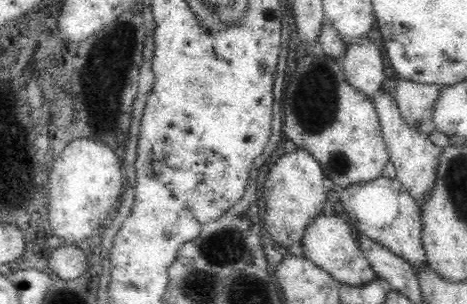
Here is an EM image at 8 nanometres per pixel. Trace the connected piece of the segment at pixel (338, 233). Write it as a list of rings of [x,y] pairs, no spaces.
[[[335,212],[330,215],[322,213],[306,229],[301,250],[306,259],[327,272],[336,282],[362,288],[362,286],[372,284],[379,276],[371,267],[369,260],[364,258],[364,253],[360,250],[357,240],[354,239],[351,228],[352,226],[344,216]]]

